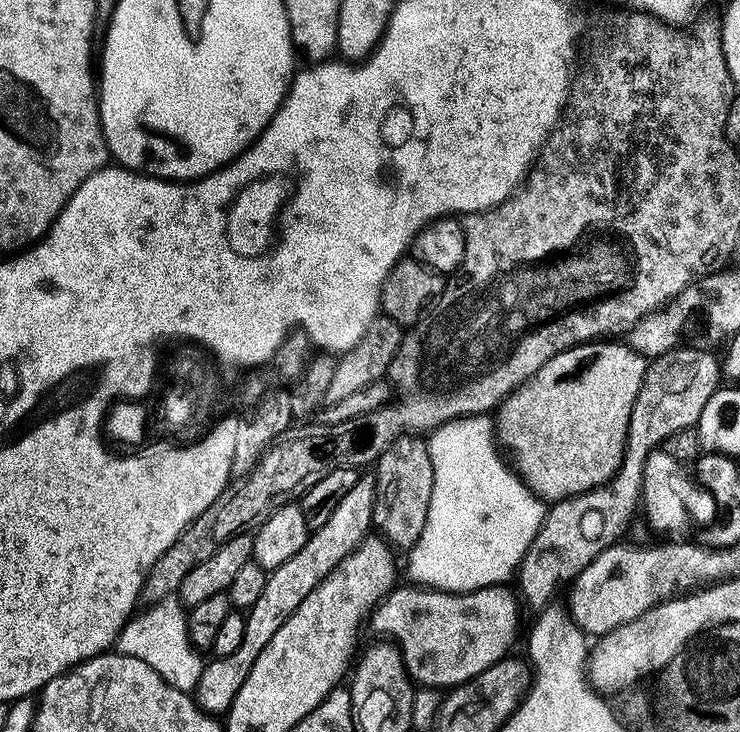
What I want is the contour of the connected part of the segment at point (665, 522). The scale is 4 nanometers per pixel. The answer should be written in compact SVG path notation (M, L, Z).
M662 448L647 456L646 466L643 467L642 510L645 510L649 524L660 532L680 532L689 520L699 526L707 526L716 516L713 495L693 477L688 478L686 472L687 469Z

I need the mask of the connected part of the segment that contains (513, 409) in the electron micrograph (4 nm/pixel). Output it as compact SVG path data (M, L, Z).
M589 342L587 344L576 344L572 348L562 350L546 362L534 375L521 384L500 403L499 408L494 412L494 436L497 441L504 443L506 451L512 455L511 463L514 471L524 482L524 487L531 492L533 497L545 502L555 502L557 500L569 500L572 496L577 496L580 492L588 492L591 488L596 488L599 484L605 484L612 479L620 470L620 463L624 460L624 447L628 441L628 427L630 426L630 414L634 410L634 402L638 398L638 390L644 381L644 375L648 369L649 361L640 353L629 348L624 342Z

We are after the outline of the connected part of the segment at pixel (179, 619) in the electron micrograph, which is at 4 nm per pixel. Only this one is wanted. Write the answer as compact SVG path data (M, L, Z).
M167 595L143 610L133 615L120 631L117 636L117 651L141 658L142 662L153 667L176 689L187 693L195 691L204 660L200 658L201 653L189 642L187 613L179 595Z

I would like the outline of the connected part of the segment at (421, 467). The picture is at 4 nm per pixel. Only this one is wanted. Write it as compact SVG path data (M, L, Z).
M416 434L398 437L376 460L374 479L376 497L372 522L375 531L393 549L412 549L420 543L420 535L426 526L426 514L430 514L430 494L434 494L434 462L430 462L427 443Z

